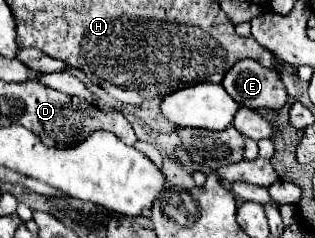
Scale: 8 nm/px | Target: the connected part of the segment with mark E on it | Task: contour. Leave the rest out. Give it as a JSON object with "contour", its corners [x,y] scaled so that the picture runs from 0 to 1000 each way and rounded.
{"contour":[[[803,248],[752,256],[702,357],[765,450],[892,458],[911,433],[911,382],[886,307]]]}

